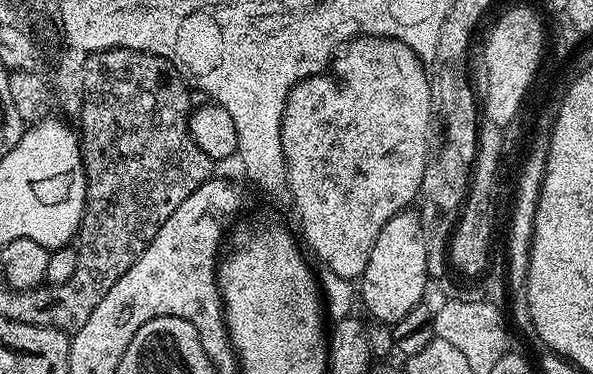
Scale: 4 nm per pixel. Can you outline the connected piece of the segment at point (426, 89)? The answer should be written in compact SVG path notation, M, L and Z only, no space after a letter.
M363 34L348 41L343 48L335 53L330 67L317 74L300 80L288 92L286 106L282 114L282 150L284 160L288 163L288 190L291 199L296 199L296 212L300 215L300 224L304 227L304 236L312 247L311 255L321 260L327 271L338 274L343 280L359 281L366 270L366 262L370 262L370 250L374 250L374 242L378 242L378 234L382 234L382 226L390 222L398 213L405 211L408 204L417 199L420 194L422 174L426 170L428 150L430 147L430 133L433 131L434 113L432 111L432 86L429 73L424 72L425 65L400 40L393 40L390 36L365 36Z

